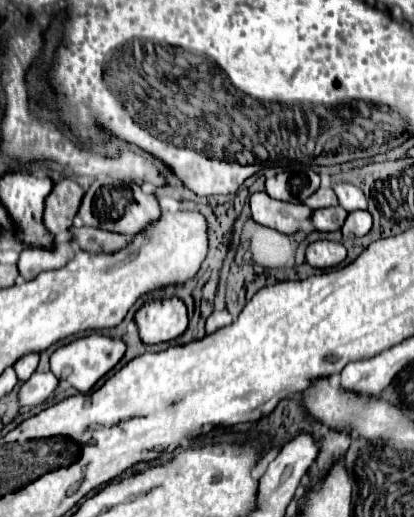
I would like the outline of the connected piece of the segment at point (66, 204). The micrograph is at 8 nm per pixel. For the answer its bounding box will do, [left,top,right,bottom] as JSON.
[43,178,83,236]

